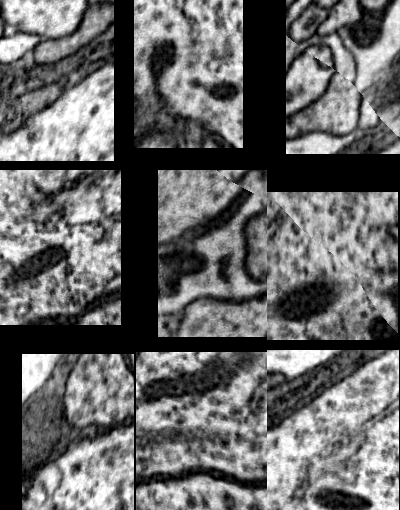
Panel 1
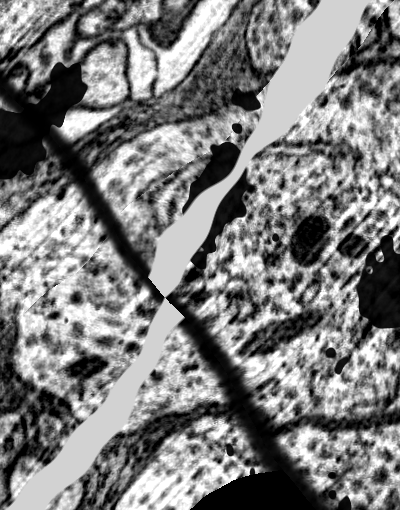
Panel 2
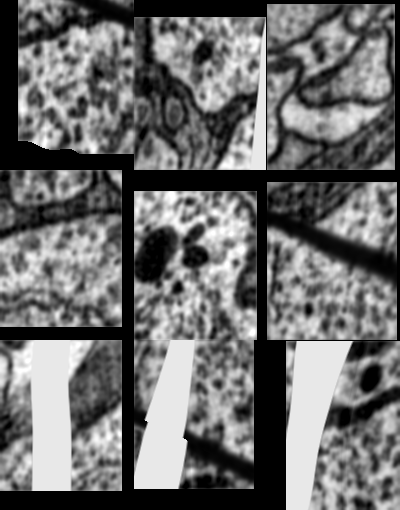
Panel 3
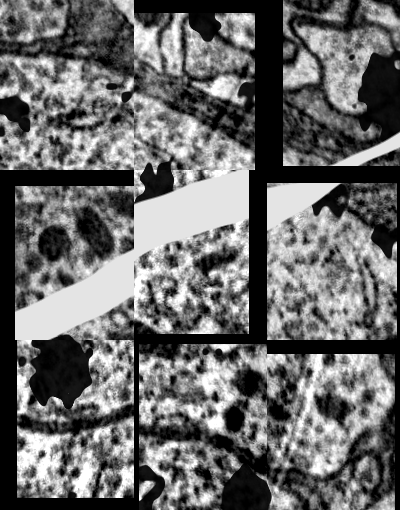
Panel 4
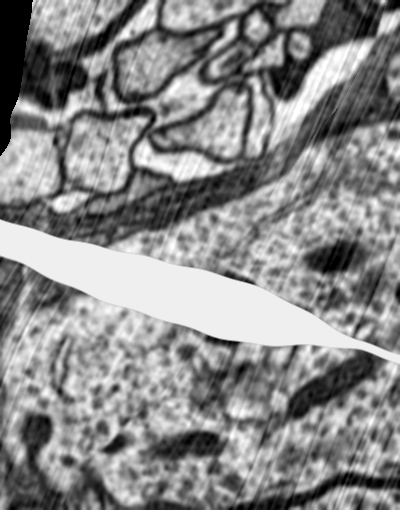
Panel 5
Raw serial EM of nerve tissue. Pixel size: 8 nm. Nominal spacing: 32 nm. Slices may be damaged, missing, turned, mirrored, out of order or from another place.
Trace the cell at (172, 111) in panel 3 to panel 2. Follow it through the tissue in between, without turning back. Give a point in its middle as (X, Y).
(51, 428)

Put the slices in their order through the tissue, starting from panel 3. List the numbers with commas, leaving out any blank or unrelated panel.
3, 2, 4, 5, 1

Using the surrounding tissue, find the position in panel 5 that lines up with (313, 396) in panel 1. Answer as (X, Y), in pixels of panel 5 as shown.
(197, 206)

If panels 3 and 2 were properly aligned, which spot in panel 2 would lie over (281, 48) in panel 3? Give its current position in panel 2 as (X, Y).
(12, 55)

